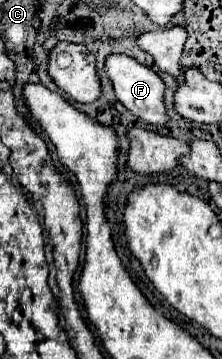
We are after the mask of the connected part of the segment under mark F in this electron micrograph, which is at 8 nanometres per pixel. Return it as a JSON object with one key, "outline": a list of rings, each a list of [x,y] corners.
{"outline":[[[110,55],[106,59],[106,73],[110,77],[110,81],[114,83],[114,91],[118,101],[136,117],[140,117],[142,121],[150,123],[150,125],[158,125],[158,127],[166,127],[168,125],[168,115],[166,115],[166,105],[164,105],[164,81],[148,67],[140,65],[136,59],[128,57],[128,55]]]}

